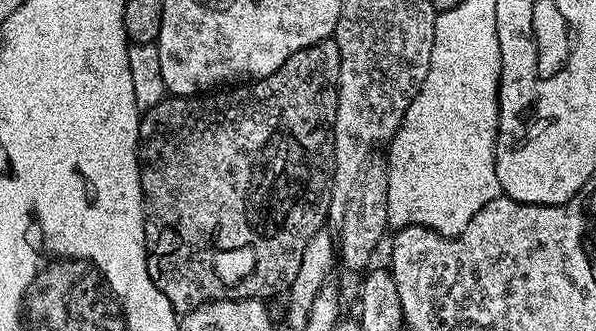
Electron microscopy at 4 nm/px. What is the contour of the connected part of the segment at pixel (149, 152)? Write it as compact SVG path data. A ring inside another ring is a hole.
M327 39L304 47L300 51L296 51L296 55L292 55L283 63L276 71L272 71L272 75L261 77L253 83L242 83L237 87L227 88L225 91L214 91L209 95L199 95L197 97L176 97L167 96L160 103L156 103L156 107L145 110L141 114L138 122L138 166L140 167L140 183L142 184L142 210L146 218L144 219L144 235L146 236L146 262L148 263L148 275L152 279L152 283L156 283L156 287L160 287L160 291L168 303L174 308L174 312L181 315L190 313L196 307L207 305L210 301L239 301L240 299L248 299L256 297L259 299L271 299L277 293L285 294L289 290L290 284L296 279L296 271L300 271L300 263L304 259L304 251L308 247L308 243L317 233L323 232L324 226L327 224L330 215L330 193L333 191L333 171L334 171L334 145L333 131L336 127L336 113L338 101L338 76L341 71L341 55L340 49L334 39Z

